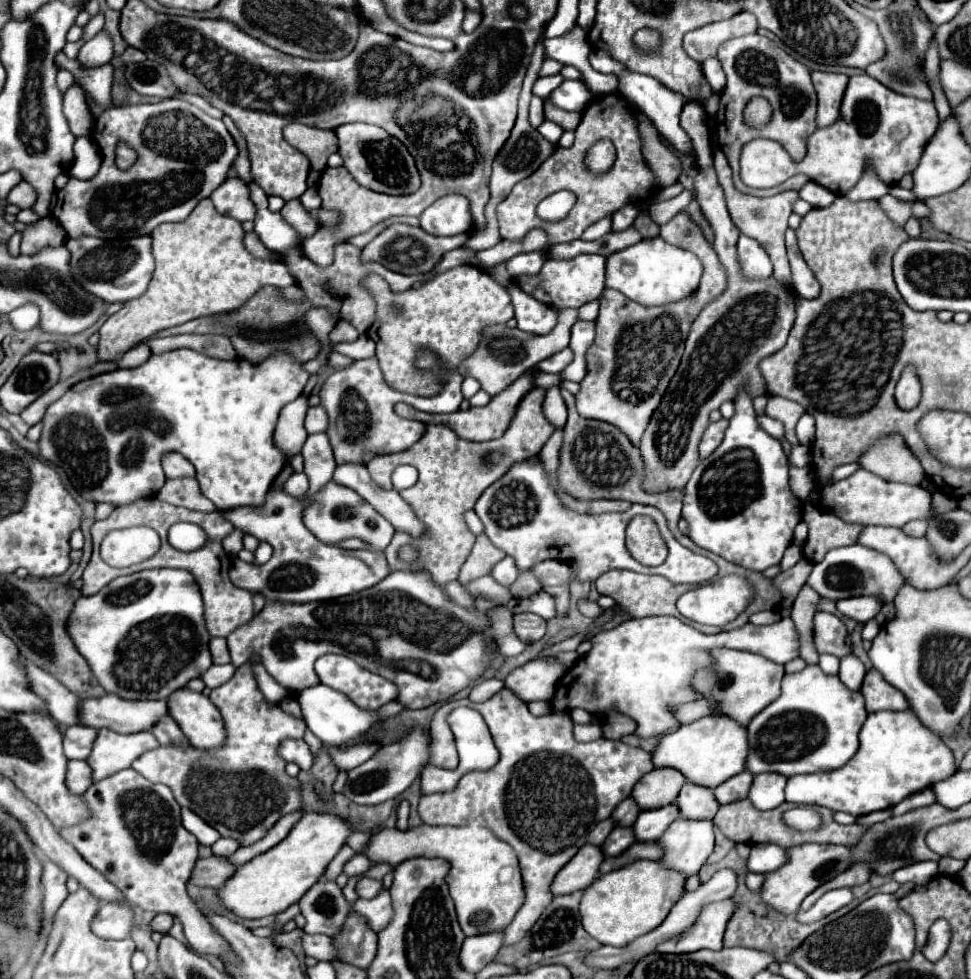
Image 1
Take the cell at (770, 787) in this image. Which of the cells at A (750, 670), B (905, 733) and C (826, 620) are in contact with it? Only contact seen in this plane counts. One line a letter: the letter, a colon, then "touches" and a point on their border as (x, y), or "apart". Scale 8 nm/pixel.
A: apart
B: touches (784, 790)
C: apart

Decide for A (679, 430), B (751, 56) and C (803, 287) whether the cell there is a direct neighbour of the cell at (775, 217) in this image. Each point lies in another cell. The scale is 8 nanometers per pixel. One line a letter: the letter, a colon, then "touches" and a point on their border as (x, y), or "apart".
A: touches (725, 201)
B: touches (744, 192)
C: touches (786, 256)

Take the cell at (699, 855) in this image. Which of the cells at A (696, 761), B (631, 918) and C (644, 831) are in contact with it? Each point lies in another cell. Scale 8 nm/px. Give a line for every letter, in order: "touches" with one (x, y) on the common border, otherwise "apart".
A: apart
B: touches (673, 868)
C: touches (667, 828)

